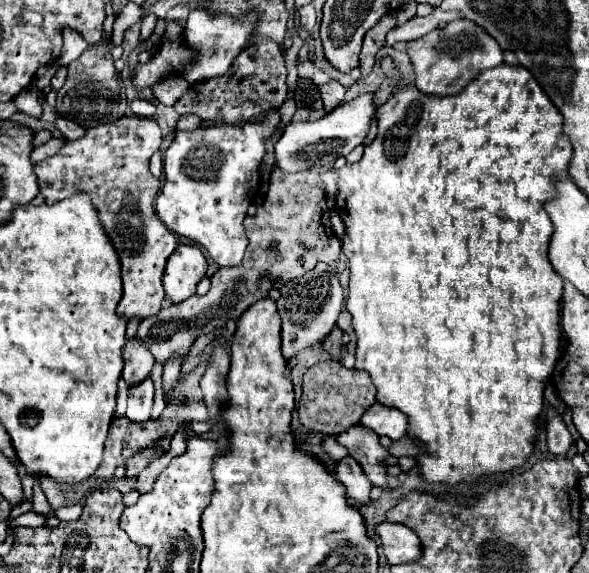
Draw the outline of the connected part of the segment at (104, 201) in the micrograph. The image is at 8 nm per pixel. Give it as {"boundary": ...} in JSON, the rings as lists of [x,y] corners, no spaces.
{"boundary":[[[120,118],[112,124],[102,124],[96,128],[88,128],[86,136],[74,142],[66,142],[64,148],[54,154],[48,160],[42,160],[36,164],[36,176],[40,184],[40,194],[46,198],[46,204],[64,200],[76,192],[86,192],[94,206],[100,212],[100,220],[114,242],[114,248],[120,256],[122,264],[122,282],[124,282],[124,294],[118,304],[118,314],[124,318],[146,318],[154,316],[160,312],[160,304],[164,300],[164,288],[162,288],[162,274],[164,274],[164,264],[168,256],[176,250],[178,242],[176,236],[158,220],[158,214],[154,212],[154,200],[160,192],[160,180],[154,178],[148,170],[150,156],[160,150],[162,144],[162,132],[156,120],[152,118]]]}

